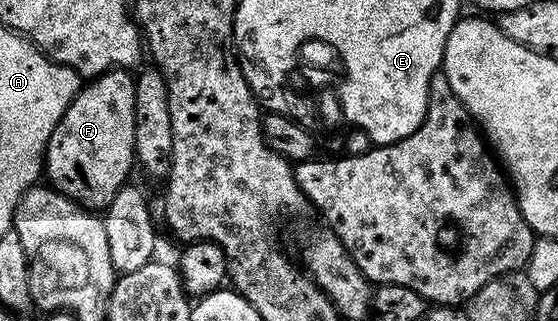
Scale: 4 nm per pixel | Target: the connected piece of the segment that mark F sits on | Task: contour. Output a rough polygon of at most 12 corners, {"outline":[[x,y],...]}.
{"outline":[[131,71],[89,79],[54,126],[47,183],[104,210],[136,164]]}

